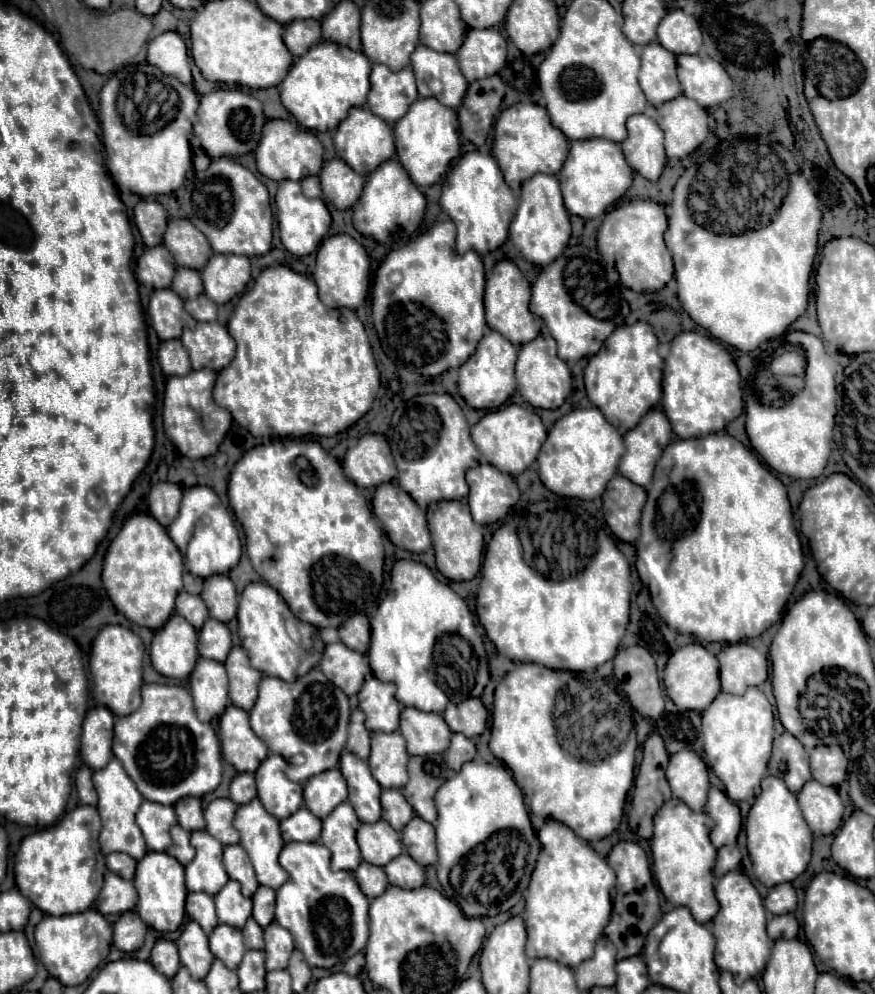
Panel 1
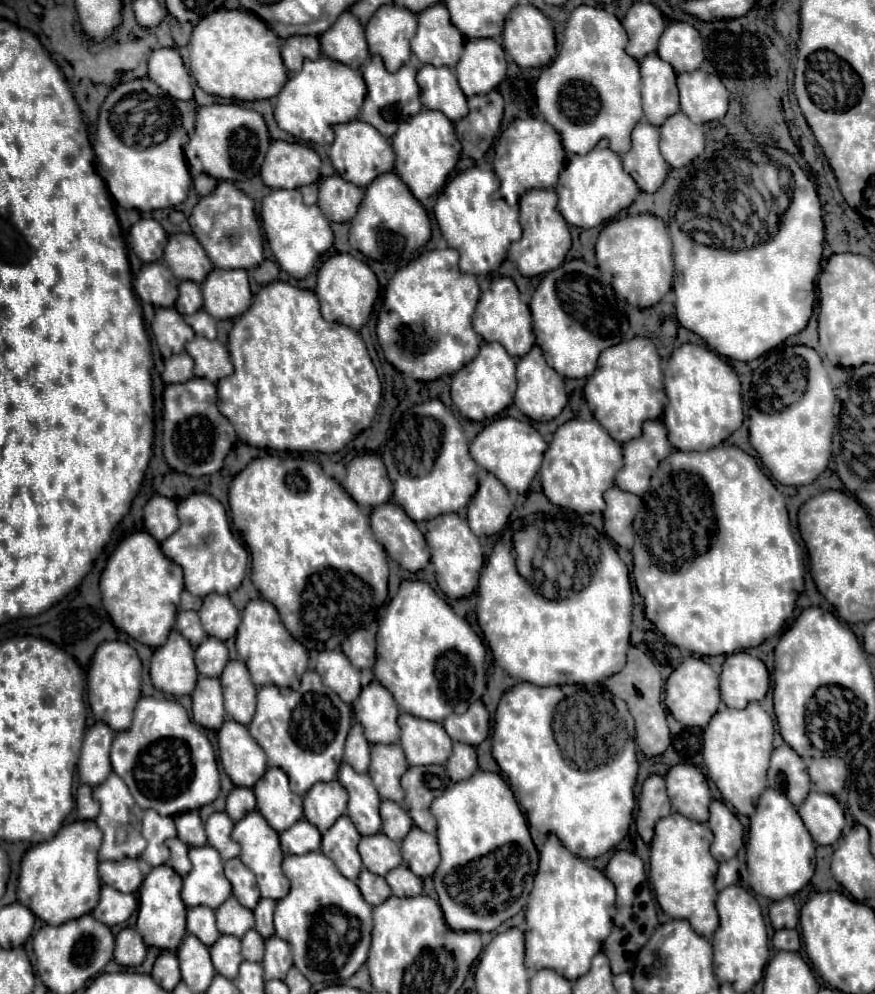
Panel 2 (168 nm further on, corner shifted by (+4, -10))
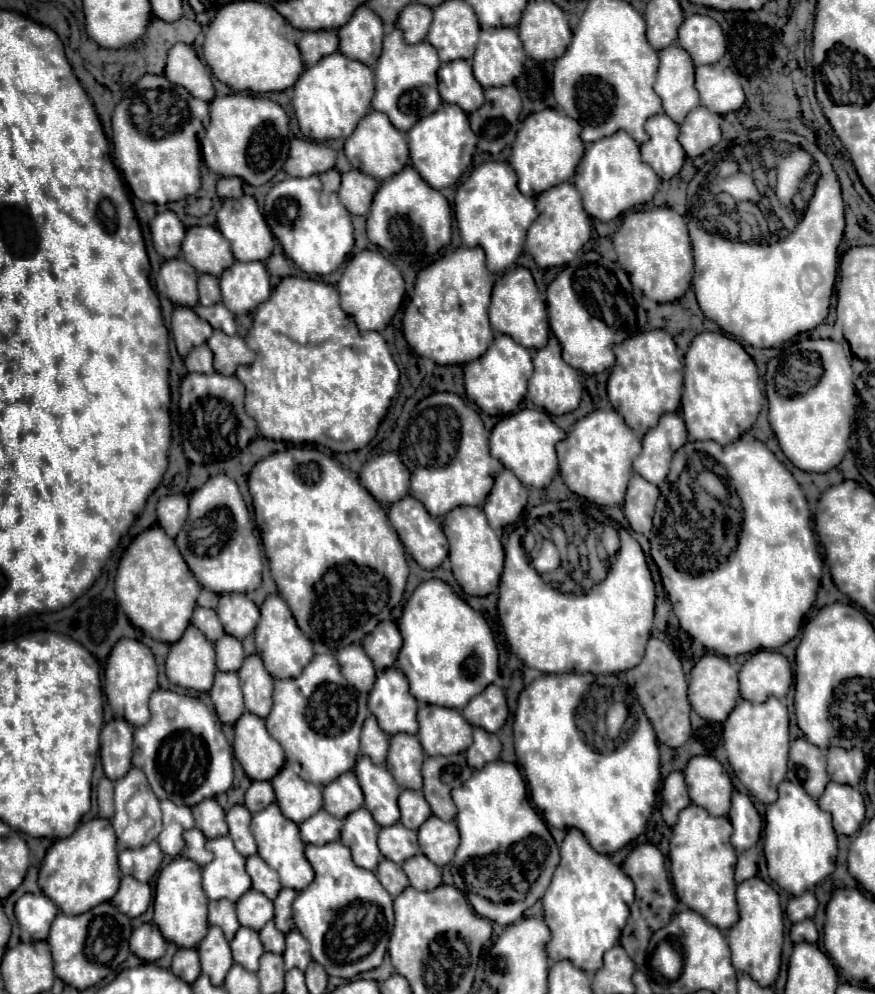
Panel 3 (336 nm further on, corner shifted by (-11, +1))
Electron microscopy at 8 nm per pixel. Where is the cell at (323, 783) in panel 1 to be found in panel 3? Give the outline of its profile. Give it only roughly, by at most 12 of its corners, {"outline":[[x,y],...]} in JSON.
{"outline":[[356,774],[324,786],[324,810],[346,818],[364,804]]}

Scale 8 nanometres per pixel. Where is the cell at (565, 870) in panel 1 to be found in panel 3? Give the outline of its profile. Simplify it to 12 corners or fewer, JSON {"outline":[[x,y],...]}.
{"outline":[[568,830],[542,898],[550,960],[594,974],[630,912],[610,856]]}

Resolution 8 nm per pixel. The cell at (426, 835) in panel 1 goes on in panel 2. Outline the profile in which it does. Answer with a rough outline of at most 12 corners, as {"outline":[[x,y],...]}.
{"outline":[[413,827],[403,863],[419,877],[439,865],[437,837]]}

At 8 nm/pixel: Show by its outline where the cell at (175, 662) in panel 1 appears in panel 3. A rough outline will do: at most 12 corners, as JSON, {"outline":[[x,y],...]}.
{"outline":[[190,624],[170,646],[168,680],[208,692],[214,644]]}

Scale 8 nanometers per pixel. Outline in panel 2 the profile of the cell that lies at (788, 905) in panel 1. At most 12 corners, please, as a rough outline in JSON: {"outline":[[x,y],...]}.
{"outline":[[793,899],[775,901],[769,909],[771,925],[793,929],[799,911]]}

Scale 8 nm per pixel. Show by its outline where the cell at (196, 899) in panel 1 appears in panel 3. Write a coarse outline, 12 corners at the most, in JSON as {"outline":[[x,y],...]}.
{"outline":[[230,900],[208,902],[208,922],[230,942],[240,928]]}

